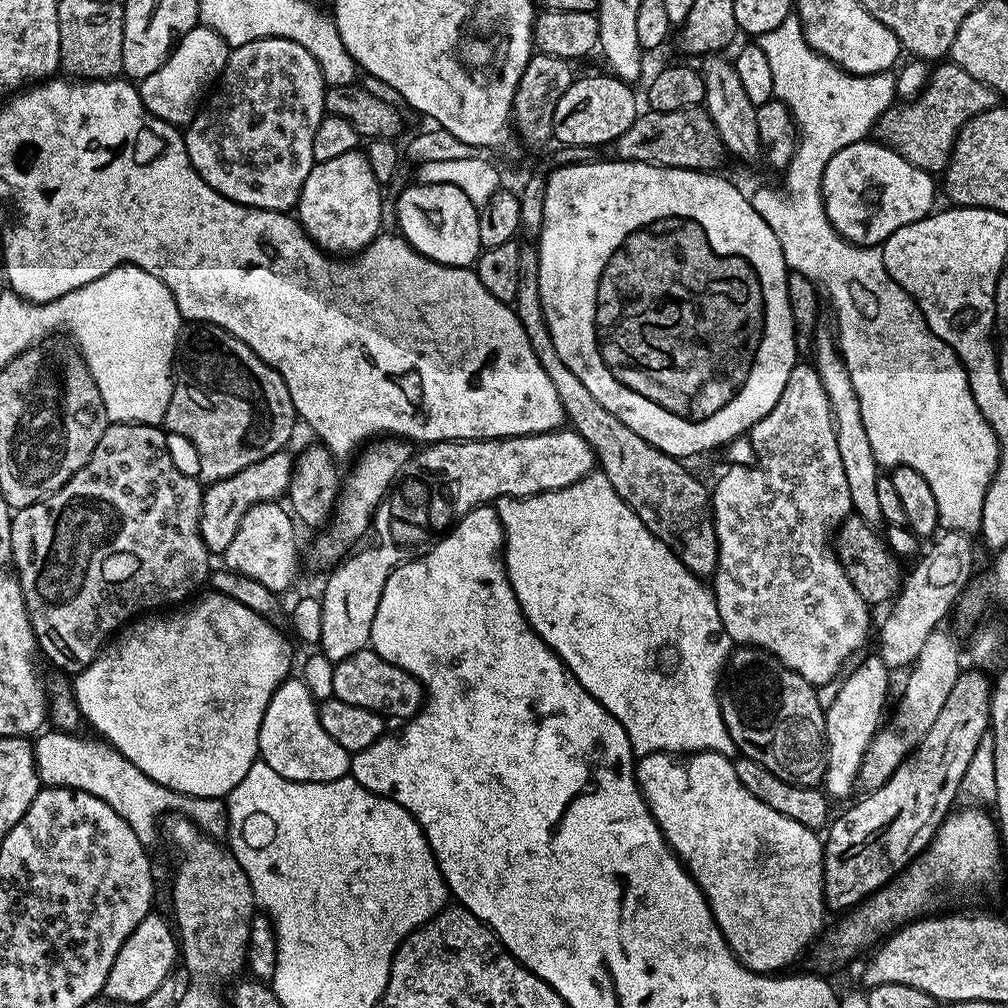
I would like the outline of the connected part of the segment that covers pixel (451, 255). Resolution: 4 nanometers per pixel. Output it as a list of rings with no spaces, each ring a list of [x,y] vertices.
[[[412,182],[397,196],[394,205],[399,235],[411,248],[418,250],[418,254],[452,268],[475,265],[480,248],[476,229],[478,208],[462,190],[458,190],[458,186]]]

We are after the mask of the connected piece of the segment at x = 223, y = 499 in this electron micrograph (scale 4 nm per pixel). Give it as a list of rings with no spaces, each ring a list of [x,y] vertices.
[[[288,450],[276,452],[262,458],[262,462],[254,462],[254,466],[246,466],[246,470],[238,470],[238,474],[230,474],[230,478],[222,478],[203,489],[200,533],[209,553],[222,554],[226,546],[234,542],[234,534],[238,534],[238,522],[242,522],[250,506],[279,501],[287,493],[294,463],[293,453],[290,453]]]

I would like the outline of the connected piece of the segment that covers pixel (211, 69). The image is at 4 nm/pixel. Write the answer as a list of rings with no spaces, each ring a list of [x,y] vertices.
[[[191,28],[180,39],[176,49],[168,55],[168,61],[158,70],[154,70],[154,74],[139,81],[140,101],[150,114],[162,118],[167,124],[191,124],[198,111],[197,105],[194,106],[192,103],[200,95],[203,97],[219,81],[228,61],[229,51],[228,43],[213,28]]]

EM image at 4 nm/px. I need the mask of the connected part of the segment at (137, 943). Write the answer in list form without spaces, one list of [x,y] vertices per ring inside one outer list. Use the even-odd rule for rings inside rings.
[[[149,914],[134,926],[130,938],[118,950],[118,958],[114,966],[110,966],[110,974],[106,974],[103,995],[109,1000],[117,1000],[121,1006],[128,1004],[143,1005],[145,1000],[154,994],[163,984],[169,983],[168,975],[172,967],[178,964],[178,936],[173,925],[164,916]]]

